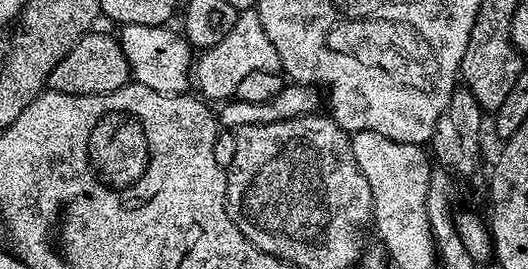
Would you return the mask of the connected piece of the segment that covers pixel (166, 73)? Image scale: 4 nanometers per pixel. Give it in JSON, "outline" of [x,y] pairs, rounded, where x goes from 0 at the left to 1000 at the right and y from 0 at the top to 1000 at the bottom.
{"outline":[[[227,93],[223,149],[242,223],[242,264],[248,297],[261,316],[284,323],[284,338],[309,346],[348,346],[360,316],[360,275],[367,257],[367,186],[339,119],[318,93]]]}

